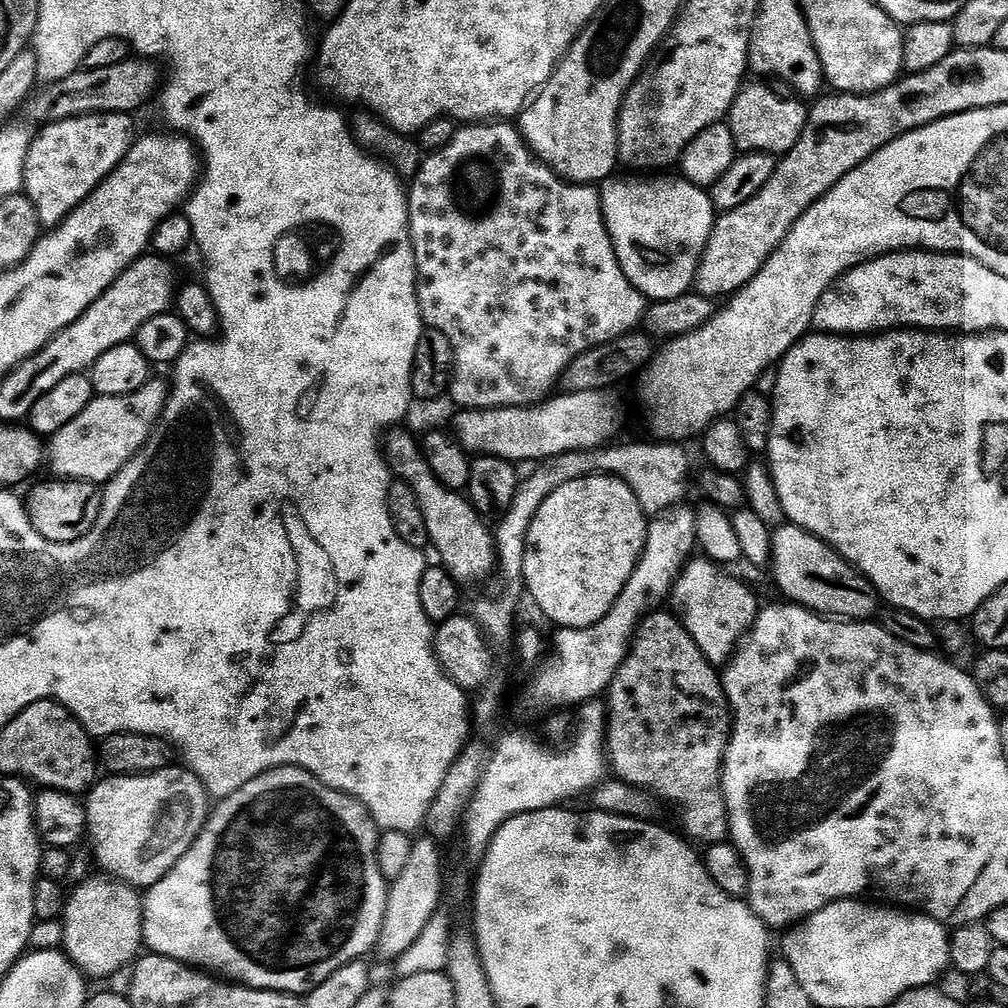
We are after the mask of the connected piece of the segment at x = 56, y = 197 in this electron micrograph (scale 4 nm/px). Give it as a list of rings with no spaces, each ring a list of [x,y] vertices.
[[[127,112],[114,114],[90,114],[89,116],[75,116],[69,120],[57,120],[43,125],[44,128],[31,141],[25,158],[23,191],[34,202],[34,210],[38,210],[38,218],[45,229],[52,230],[63,223],[96,187],[103,183],[112,171],[128,157],[132,149],[133,117]]]

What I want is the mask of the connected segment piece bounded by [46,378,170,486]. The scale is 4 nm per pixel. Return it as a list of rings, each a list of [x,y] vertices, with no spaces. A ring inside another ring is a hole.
[[[152,378],[134,394],[93,398],[90,406],[86,406],[86,410],[82,410],[82,414],[78,414],[70,426],[62,426],[58,434],[50,437],[46,464],[52,467],[51,475],[61,480],[83,480],[86,484],[107,485],[153,436],[169,395],[169,385]]]

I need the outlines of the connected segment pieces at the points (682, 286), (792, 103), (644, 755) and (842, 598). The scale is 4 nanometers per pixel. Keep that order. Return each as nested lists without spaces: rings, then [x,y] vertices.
[[[636,174],[620,175],[609,176],[599,185],[598,191],[604,211],[604,225],[626,278],[652,302],[683,296],[693,287],[704,247],[712,233],[714,209],[711,195],[689,180],[671,180],[668,174],[653,175],[656,176],[653,180],[639,180]]]
[[[749,83],[741,87],[736,100],[729,110],[726,123],[732,132],[732,137],[737,149],[741,153],[750,152],[770,152],[773,156],[783,157],[798,142],[798,138],[804,133],[804,126],[808,122],[808,108],[800,105],[799,99],[787,100],[784,96],[779,96],[772,88],[767,88],[767,83]]]
[[[653,610],[641,620],[628,645],[626,658],[622,666],[618,666],[618,674],[614,674],[612,685],[608,687],[606,764],[611,775],[621,783],[641,794],[665,800],[676,811],[679,831],[693,845],[723,844],[730,836],[724,801],[724,751],[728,749],[732,730],[724,681],[702,650],[698,650],[681,620],[671,611],[660,611],[664,610]]]
[[[785,522],[773,531],[771,568],[776,575],[777,586],[788,595],[785,597],[791,603],[798,604],[802,608],[809,608],[811,612],[819,612],[822,616],[839,618],[845,622],[864,622],[877,615],[878,593],[872,583],[860,575],[848,561],[841,558],[835,548],[822,543],[816,536],[799,528],[797,524]]]

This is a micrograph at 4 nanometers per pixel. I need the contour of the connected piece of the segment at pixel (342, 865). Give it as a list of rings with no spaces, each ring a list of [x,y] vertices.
[[[275,768],[262,773],[258,778],[246,782],[242,790],[232,796],[223,797],[220,804],[211,809],[198,838],[182,854],[182,858],[164,875],[153,888],[147,889],[144,902],[144,944],[155,955],[177,960],[197,970],[219,974],[229,981],[249,988],[261,988],[264,992],[287,992],[303,997],[314,991],[330,974],[342,970],[342,966],[367,957],[368,951],[376,948],[376,939],[384,925],[389,885],[378,866],[378,831],[368,808],[345,792],[336,792],[314,778],[305,768]]]

